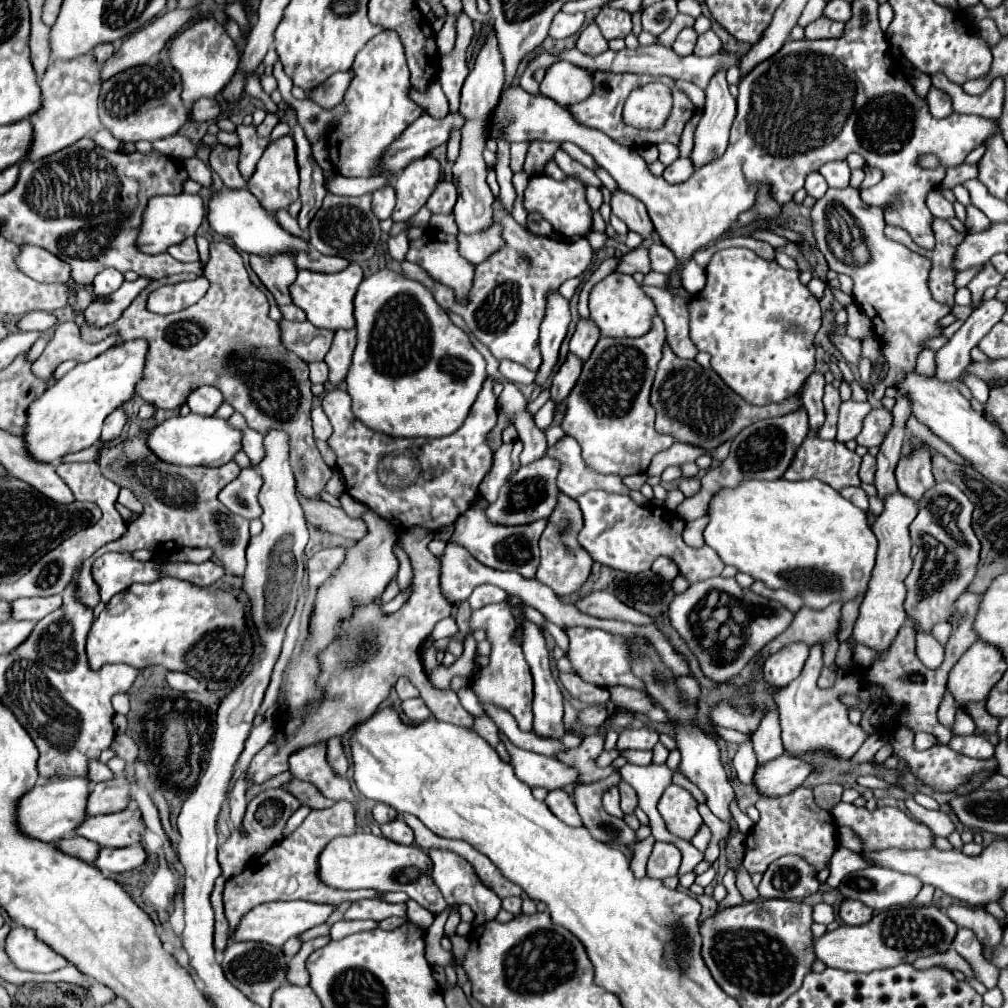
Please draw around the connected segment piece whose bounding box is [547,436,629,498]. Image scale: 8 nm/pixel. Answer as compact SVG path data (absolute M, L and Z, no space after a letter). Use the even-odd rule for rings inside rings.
M563 436L557 444L549 446L547 456L559 462L557 488L571 498L577 498L593 488L601 488L605 492L615 494L629 494L629 488L619 476L601 476L585 468L581 460L581 448L571 436Z

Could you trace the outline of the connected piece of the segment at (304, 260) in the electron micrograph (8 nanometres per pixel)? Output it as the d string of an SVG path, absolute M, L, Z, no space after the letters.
M311 248L307 252L299 252L295 258L295 264L299 268L309 268L313 272L339 272L341 268L349 266L349 262L345 258L325 256L321 252L317 252L315 248Z

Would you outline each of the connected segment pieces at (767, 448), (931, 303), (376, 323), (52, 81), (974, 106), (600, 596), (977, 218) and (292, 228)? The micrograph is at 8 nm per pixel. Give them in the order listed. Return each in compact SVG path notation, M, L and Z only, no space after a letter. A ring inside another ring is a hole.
M803 406L785 414L785 416L759 420L759 422L743 428L733 438L729 456L717 468L711 468L701 478L701 490L695 496L685 498L677 506L677 514L689 522L693 518L705 516L707 504L709 504L713 492L717 492L719 488L735 488L745 480L777 480L777 478L781 478L781 474L789 466L789 460L793 458L795 450L805 440L805 436L807 436L807 412Z
M829 188L827 194L821 200L817 200L815 206L811 208L811 220L813 220L817 248L823 252L829 270L843 272L853 278L853 300L871 318L873 330L881 340L883 356L889 362L889 370L883 384L895 386L897 382L905 380L905 376L915 368L915 360L921 354L921 350L925 350L925 342L941 336L943 328L939 326L939 320L951 312L949 306L933 300L929 292L931 262L925 256L911 252L903 244L889 240L883 232L885 230L883 210L875 210L863 204L859 198L859 190L855 188L843 188L843 190Z
M379 270L375 274L371 274L369 278L365 278L357 290L357 296L355 296L355 320L357 320L357 348L353 352L353 360L351 360L351 366L349 366L349 372L347 372L347 392L353 400L351 408L353 408L353 414L371 430L375 432L383 432L383 434L389 434L389 436L401 436L401 438L415 438L415 436L431 436L431 438L439 438L439 436L449 436L453 434L467 418L485 378L487 378L487 372L485 372L485 358L471 346L469 342L469 336L457 328L447 312L433 300L431 292L417 284L415 280L407 280L403 278L399 272L391 272L391 270Z
M91 54L79 56L77 60L49 64L45 76L41 78L41 108L29 116L33 126L33 140L27 158L37 160L59 152L61 148L75 144L83 136L97 134L101 122L97 116L97 96L99 96L99 64Z
M933 76L931 82L932 86L951 96L953 110L957 114L977 114L977 116L983 116L989 120L997 120L1001 116L1003 100L1005 100L1005 86L1003 86L1001 76L997 76L991 82L991 86L987 88L987 92L983 92L981 96L963 94L961 86L951 84L949 80L945 80L945 76Z
M593 592L593 594L585 596L583 600L579 600L575 606L581 612L585 612L589 616L595 616L595 618L613 618L613 620L623 620L623 622L639 624L639 626L653 624L651 616L645 616L643 612L637 612L637 610L621 604L609 592Z
M970 204L966 207L966 220L964 222L968 233L978 233L990 227L990 220L974 205Z
M281 210L281 212L277 214L277 222L283 226L283 230L289 230L289 234L299 236L299 238L303 238L305 242L309 242L309 234L303 232L303 230L297 226L297 220L291 218L291 216L287 214L287 210Z

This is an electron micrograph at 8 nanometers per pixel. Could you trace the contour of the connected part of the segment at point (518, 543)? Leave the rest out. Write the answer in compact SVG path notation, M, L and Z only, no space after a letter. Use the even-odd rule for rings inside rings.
M469 508L465 514L461 514L455 522L455 532L449 538L449 542L463 546L465 550L469 550L469 554L479 560L481 564L493 568L493 570L513 570L519 572L525 578L533 578L537 564L539 564L539 536L545 528L547 520L537 520L533 524L521 526L521 528L501 528L501 526L493 526L489 524L489 520L485 520L485 510L475 510Z

